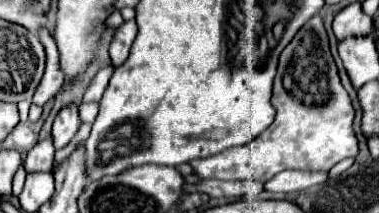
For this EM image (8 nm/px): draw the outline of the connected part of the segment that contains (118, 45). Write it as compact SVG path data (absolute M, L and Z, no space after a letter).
M127 22L115 30L111 46L109 46L109 56L111 56L111 62L115 66L121 66L127 60L129 48L131 48L135 36L137 36L137 24Z

